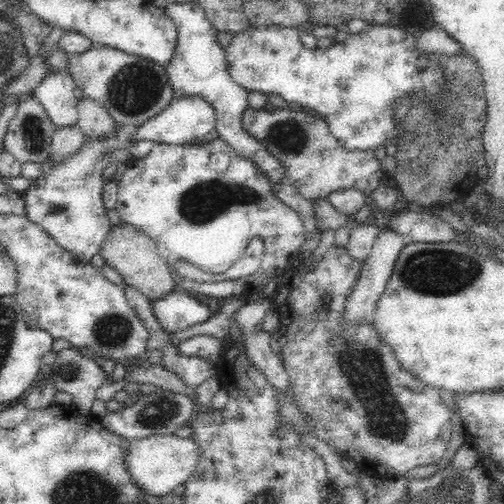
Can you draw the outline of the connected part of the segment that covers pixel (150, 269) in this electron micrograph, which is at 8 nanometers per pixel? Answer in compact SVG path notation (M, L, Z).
M121 222L114 225L102 245L100 254L109 266L123 276L123 280L140 290L148 299L176 289L172 271L167 262L159 256L155 242L139 228Z

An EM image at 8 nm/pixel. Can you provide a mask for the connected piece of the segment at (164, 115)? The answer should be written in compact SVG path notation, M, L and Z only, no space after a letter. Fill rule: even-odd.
M186 96L170 101L156 116L136 128L135 140L151 140L154 143L187 145L192 141L202 142L215 130L216 115L211 104L199 96Z

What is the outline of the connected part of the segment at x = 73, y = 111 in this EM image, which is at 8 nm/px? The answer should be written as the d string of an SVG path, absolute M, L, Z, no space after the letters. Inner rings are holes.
M55 44L49 55L43 58L47 73L33 90L57 128L77 125L78 122L79 99L74 94L77 86L68 69L68 62L69 54Z

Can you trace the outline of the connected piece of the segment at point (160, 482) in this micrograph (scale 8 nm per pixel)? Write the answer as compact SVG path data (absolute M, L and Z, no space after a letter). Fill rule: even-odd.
M156 434L148 438L134 438L128 442L130 452L127 454L127 464L132 473L132 479L150 493L155 499L160 498L181 484L186 484L188 478L195 476L201 460L200 445L196 439L181 438L175 434Z

